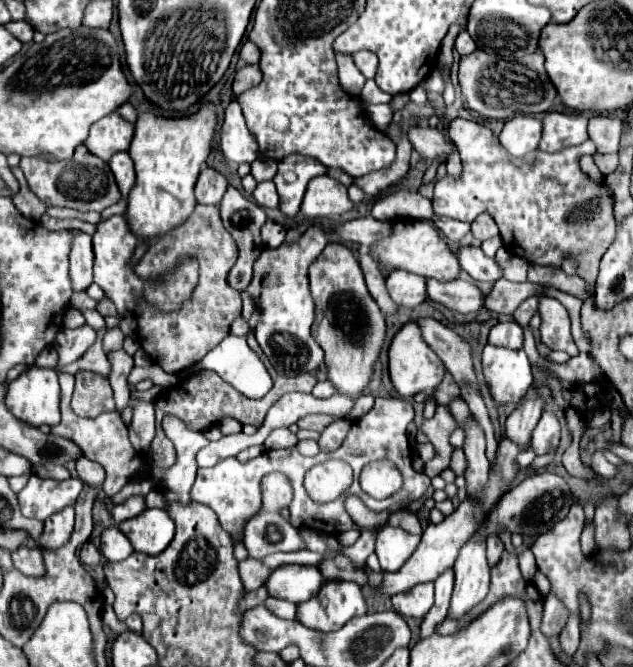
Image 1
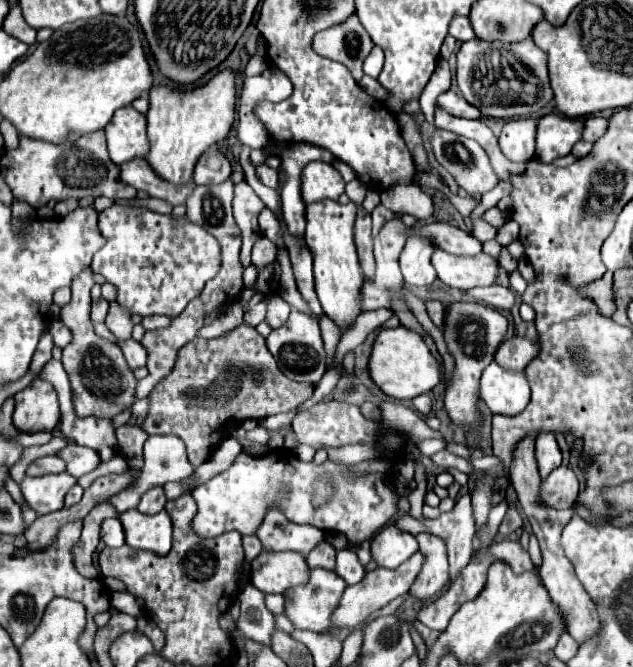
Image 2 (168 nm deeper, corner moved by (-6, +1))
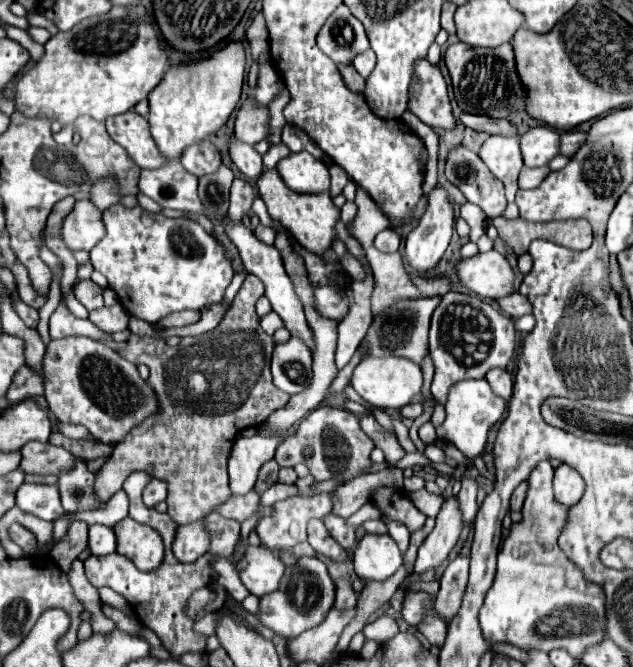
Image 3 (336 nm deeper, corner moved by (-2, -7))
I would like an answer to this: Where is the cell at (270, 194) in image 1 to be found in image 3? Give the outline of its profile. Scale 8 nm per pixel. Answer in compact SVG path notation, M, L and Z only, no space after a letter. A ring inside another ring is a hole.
M234 134L230 136L230 142L228 142L228 152L230 152L230 158L234 162L234 166L246 174L250 180L254 180L256 176L260 176L264 164L262 164L262 156L254 150L254 146L246 144L246 142L240 142Z

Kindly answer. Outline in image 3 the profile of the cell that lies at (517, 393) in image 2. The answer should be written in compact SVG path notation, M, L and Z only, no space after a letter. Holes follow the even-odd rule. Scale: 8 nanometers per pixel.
M484 378L482 380L460 380L448 392L448 400L444 404L446 418L436 428L436 434L438 434L438 438L454 444L468 460L472 460L482 454L482 450L486 446L486 434L488 434L490 426L494 426L500 420L504 406L506 406L506 402L496 398L496 394L492 392L492 388L488 386L488 382Z

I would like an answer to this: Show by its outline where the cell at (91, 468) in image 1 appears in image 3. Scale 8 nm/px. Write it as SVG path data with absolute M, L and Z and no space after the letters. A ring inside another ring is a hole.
M28 442L24 448L20 448L20 454L22 454L20 470L26 474L60 476L62 470L68 470L74 464L74 456L68 450L64 450L60 446L52 446L50 442L46 442L46 444Z

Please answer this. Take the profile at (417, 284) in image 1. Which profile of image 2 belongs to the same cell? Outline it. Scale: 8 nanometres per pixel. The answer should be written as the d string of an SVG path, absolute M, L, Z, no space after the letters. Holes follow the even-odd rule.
M406 240L406 246L400 254L400 270L406 286L432 286L436 280L436 272L430 264L434 250L436 248L432 248L432 244L424 244L424 240Z

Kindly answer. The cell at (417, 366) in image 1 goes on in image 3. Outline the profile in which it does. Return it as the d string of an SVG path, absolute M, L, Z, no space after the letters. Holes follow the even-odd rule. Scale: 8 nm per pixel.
M396 356L364 358L354 368L352 386L372 406L384 408L384 410L400 410L402 406L410 404L414 394L420 392L420 388L422 388L422 370L420 370L418 364L412 364L410 360L396 358Z

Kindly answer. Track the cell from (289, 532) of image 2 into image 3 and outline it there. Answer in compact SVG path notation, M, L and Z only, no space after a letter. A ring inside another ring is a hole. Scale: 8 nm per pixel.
M332 492L314 498L292 496L272 506L272 516L264 516L256 532L262 544L270 550L288 550L306 540L306 524L312 518L323 518L331 513Z

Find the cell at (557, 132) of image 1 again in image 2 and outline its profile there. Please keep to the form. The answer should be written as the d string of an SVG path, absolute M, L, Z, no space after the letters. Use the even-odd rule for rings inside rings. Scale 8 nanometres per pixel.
M546 114L538 122L536 158L540 162L554 162L572 152L572 146L582 138L584 122L562 114Z

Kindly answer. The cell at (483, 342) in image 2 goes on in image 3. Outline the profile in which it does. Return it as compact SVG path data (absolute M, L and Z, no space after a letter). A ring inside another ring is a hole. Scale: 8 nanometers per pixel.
M448 292L432 314L430 326L430 356L434 362L432 396L444 404L448 388L466 378L484 378L492 368L508 368L516 352L516 324L518 318L506 316L496 310L490 302L462 294Z

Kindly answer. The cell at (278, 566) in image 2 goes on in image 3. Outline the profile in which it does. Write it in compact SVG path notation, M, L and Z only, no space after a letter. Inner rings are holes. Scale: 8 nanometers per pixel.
M248 544L242 558L238 560L238 574L250 594L260 598L268 592L274 592L276 584L280 584L284 564L268 548Z

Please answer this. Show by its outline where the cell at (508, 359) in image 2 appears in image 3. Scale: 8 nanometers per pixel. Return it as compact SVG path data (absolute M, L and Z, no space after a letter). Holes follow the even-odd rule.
M494 368L492 372L488 372L486 380L496 396L500 396L502 400L510 400L512 396L512 374L510 372Z

